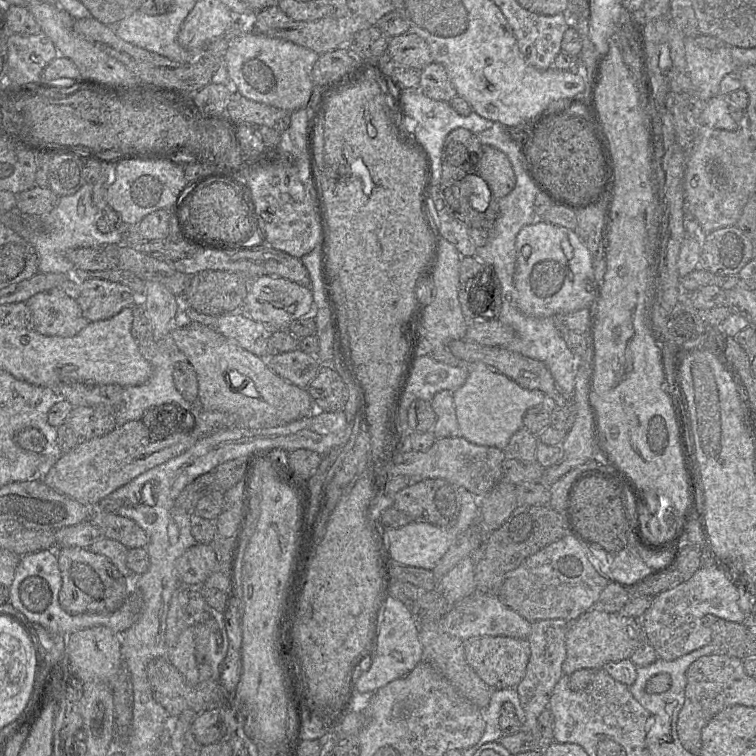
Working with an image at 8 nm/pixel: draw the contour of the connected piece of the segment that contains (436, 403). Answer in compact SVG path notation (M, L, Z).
M442 390L436 393L431 400L431 405L436 414L436 422L431 430L435 437L460 436L460 427L454 406L454 392L451 390Z

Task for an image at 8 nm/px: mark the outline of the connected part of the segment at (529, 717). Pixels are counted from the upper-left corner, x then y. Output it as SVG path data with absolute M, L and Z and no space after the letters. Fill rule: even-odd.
M546 619L532 623L527 640L530 646L530 658L524 678L515 687L520 704L525 712L525 722L521 730L540 736L537 719L543 710L549 707L553 689L563 675L562 664L566 659L566 633L569 622L564 619Z

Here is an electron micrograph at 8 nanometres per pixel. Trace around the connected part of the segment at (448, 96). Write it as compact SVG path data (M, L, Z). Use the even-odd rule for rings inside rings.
M433 62L421 70L419 86L427 97L449 102L457 95L445 68Z

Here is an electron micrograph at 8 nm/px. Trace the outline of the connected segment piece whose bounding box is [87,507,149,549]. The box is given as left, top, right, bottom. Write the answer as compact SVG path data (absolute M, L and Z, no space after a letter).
M92 507L87 520L98 527L105 538L118 541L128 549L145 548L149 542L149 536L139 525L116 513L107 513Z

